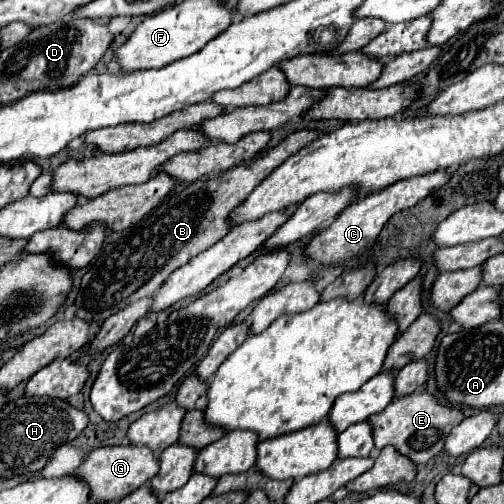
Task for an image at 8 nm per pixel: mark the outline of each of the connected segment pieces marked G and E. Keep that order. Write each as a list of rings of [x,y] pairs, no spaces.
[[[102,446],[90,452],[86,462],[74,472],[90,484],[90,498],[96,502],[120,502],[136,488],[150,482],[160,470],[158,456],[146,446]]]
[[[428,392],[398,396],[380,414],[374,414],[370,418],[370,424],[374,426],[376,450],[382,450],[384,446],[392,444],[394,448],[398,448],[398,452],[402,452],[416,464],[426,464],[430,458],[444,450],[444,440],[448,438],[450,430],[464,420],[464,414],[462,416],[460,414],[462,414],[460,406],[440,402],[436,396]]]

